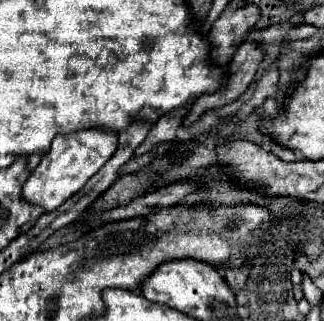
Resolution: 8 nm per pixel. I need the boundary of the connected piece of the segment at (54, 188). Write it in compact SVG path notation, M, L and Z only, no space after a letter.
M82 129L78 133L66 133L56 137L56 141L52 141L48 155L42 157L40 165L32 171L30 179L24 183L22 189L24 199L44 207L44 211L54 211L66 199L78 193L82 185L102 169L108 157L114 155L116 145L118 145L118 133L104 129Z

